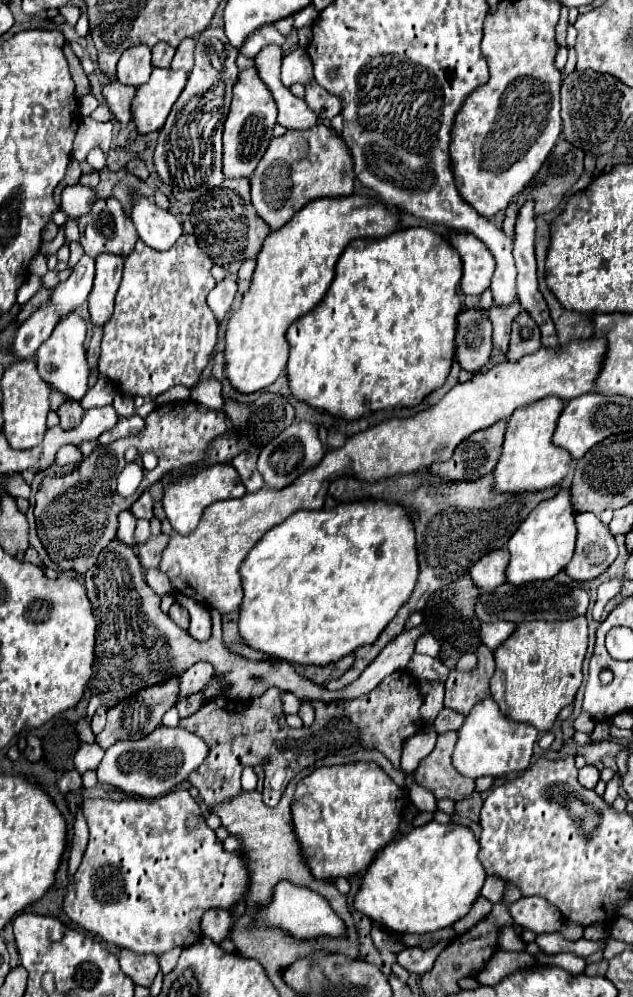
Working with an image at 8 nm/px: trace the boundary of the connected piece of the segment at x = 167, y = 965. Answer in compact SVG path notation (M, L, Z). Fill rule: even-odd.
M173 947L171 951L159 955L159 963L161 963L163 975L167 975L167 973L171 973L171 971L175 969L175 965L177 965L177 961L179 961L179 955L181 955L181 949L179 949L179 947Z

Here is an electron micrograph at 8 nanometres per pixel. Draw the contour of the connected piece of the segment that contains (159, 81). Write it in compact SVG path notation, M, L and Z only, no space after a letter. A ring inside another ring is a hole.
M155 69L153 73L151 79L137 89L137 95L131 105L139 133L159 131L165 125L165 119L175 99L181 95L187 83L185 71Z

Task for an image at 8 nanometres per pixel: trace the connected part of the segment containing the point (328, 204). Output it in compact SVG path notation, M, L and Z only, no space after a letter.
M349 195L349 197L323 197L307 203L299 213L293 215L279 231L271 231L269 237L263 241L261 253L257 255L257 267L253 273L253 281L249 291L243 297L241 309L233 313L227 321L227 347L225 347L225 375L237 391L253 393L269 387L275 379L285 373L285 363L289 357L289 343L287 343L287 329L293 321L301 319L307 311L313 311L315 305L321 303L323 295L327 293L333 277L335 277L335 263L343 249L359 237L387 237L401 227L401 209L389 207L387 203L373 201L367 195Z

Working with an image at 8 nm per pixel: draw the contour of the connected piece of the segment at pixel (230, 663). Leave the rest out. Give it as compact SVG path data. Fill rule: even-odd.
M111 541L107 545L105 551L101 551L97 563L85 573L85 587L87 587L87 597L93 605L93 615L97 621L97 645L95 645L95 663L93 663L93 677L89 681L89 691L91 691L91 701L87 707L87 715L91 717L95 713L97 707L113 707L117 705L121 699L125 699L127 695L131 695L133 691L139 691L143 687L149 687L153 683L159 683L171 675L181 675L185 673L193 663L197 661L209 661L215 667L215 675L223 675L229 677L223 683L229 683L231 687L225 687L225 695L233 701L249 701L253 697L259 697L263 691L267 691L269 687L277 687L281 691L291 691L293 695L297 695L299 699L323 699L323 701L335 701L335 699L355 699L361 697L369 691L373 691L387 675L405 669L405 665L409 663L411 655L415 653L415 643L419 639L419 635L427 635L429 633L429 625L427 621L423 621L419 627L403 631L399 637L395 637L381 653L379 657L345 689L341 691L327 691L325 687L317 687L315 683L311 683L309 679L303 679L301 675L297 675L291 667L291 663L283 663L283 661L249 661L241 655L235 655L227 649L225 641L223 641L223 633L221 633L221 617L217 611L213 611L215 617L215 627L213 627L213 635L209 641L199 643L195 639L191 639L191 635L183 629L179 629L169 615L163 615L159 605L161 605L161 595L157 595L143 579L143 567L139 563L139 555L135 553L133 547L121 543L121 541ZM253 677L261 677L261 681L253 681Z

